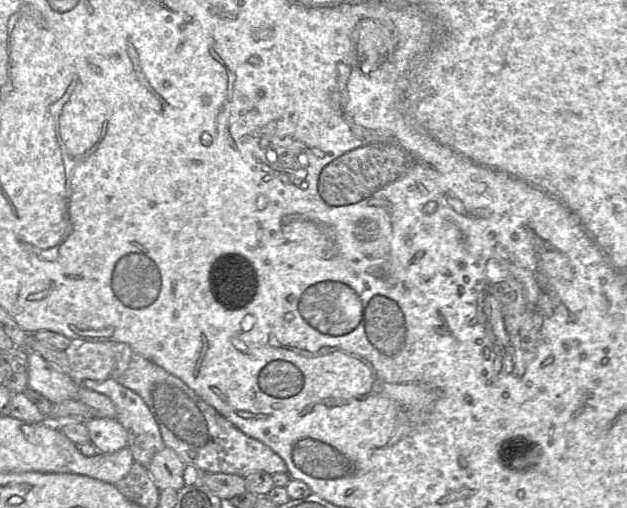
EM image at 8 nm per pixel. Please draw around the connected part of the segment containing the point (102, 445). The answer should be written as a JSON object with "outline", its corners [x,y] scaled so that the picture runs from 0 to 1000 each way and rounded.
{"outline":[[[147,823],[139,833],[144,866],[161,892],[182,892],[203,880],[203,852],[187,825]]]}

